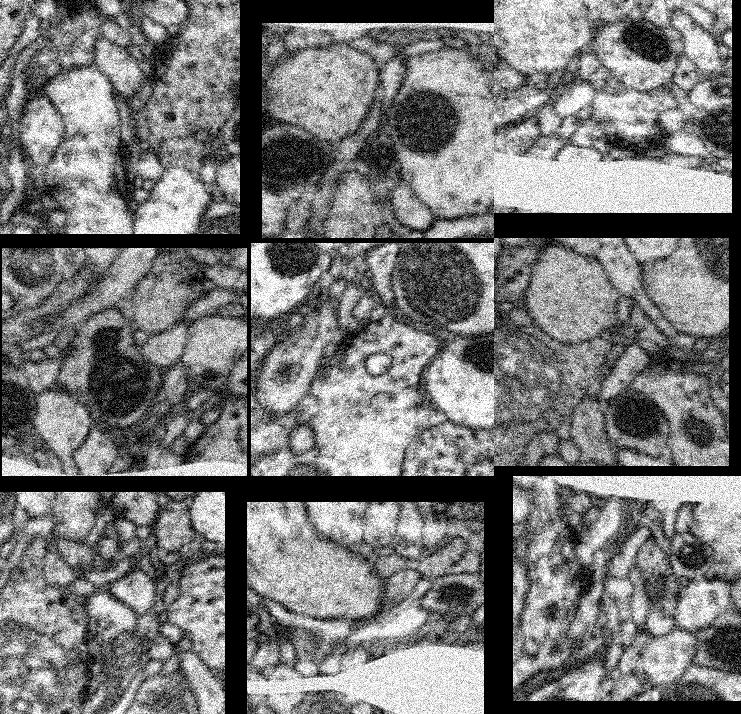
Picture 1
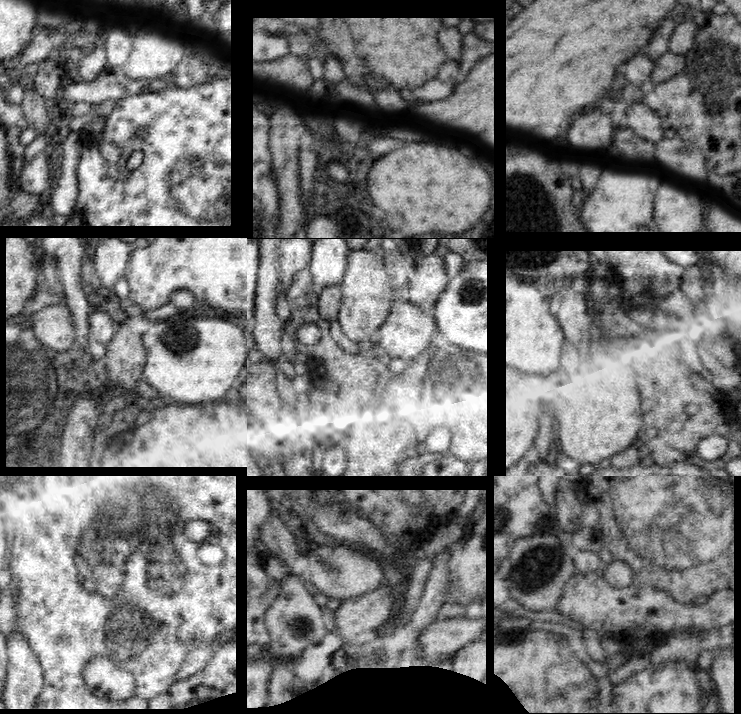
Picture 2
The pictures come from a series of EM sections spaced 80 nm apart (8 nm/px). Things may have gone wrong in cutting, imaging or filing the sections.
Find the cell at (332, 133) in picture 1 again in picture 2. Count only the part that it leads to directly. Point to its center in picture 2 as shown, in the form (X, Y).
(422, 190)

